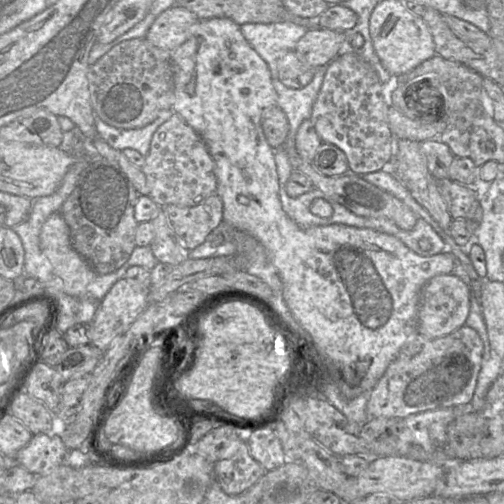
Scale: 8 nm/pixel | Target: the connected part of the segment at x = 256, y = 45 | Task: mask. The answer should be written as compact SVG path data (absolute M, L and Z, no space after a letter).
M293 22L246 23L240 26L240 30L251 47L266 62L272 78L278 76L278 59L295 50L297 42L309 28Z

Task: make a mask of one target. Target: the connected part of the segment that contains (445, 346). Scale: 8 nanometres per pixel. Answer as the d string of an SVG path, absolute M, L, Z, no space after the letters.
M463 325L435 339L416 333L401 348L371 390L367 403L369 418L405 417L441 408L468 408L481 369L483 342L471 327Z

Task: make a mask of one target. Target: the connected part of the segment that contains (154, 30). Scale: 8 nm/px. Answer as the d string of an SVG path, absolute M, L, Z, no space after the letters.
M173 6L155 19L145 38L161 49L173 51L188 39L191 27L198 21L198 17L188 9Z

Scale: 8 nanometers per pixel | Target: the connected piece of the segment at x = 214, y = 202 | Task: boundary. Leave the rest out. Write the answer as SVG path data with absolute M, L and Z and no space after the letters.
M217 194L192 207L167 205L161 208L174 232L189 251L204 243L223 220L223 203Z

